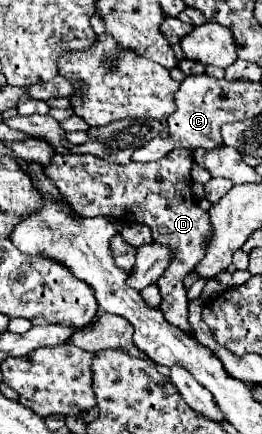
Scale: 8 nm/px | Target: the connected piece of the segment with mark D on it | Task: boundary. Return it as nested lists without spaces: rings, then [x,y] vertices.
[[[176,148],[162,160],[130,162],[124,166],[106,164],[92,154],[58,154],[54,156],[54,164],[44,170],[44,174],[56,184],[56,188],[80,216],[114,216],[122,224],[144,224],[152,230],[154,242],[172,248],[172,260],[156,282],[162,294],[160,310],[170,324],[182,328],[188,334],[192,332],[186,320],[188,298],[184,278],[198,266],[202,256],[206,256],[206,246],[212,236],[210,216],[198,206],[190,190],[192,164],[194,160],[190,150]]]

